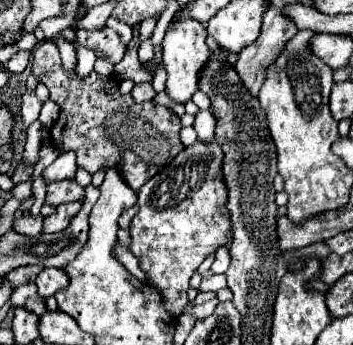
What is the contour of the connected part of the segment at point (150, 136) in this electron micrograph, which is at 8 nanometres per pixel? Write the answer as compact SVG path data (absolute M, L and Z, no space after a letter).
M45 39L35 49L31 73L47 85L51 99L61 107L59 119L51 129L53 143L59 153L73 149L77 153L77 165L89 173L121 163L121 169L125 169L125 181L133 191L139 191L185 149L179 139L181 119L169 107L153 105L151 101L135 103L131 95L119 93L119 81L115 77L103 79L91 71L85 79L79 79L75 71L63 71L59 49L51 39Z

